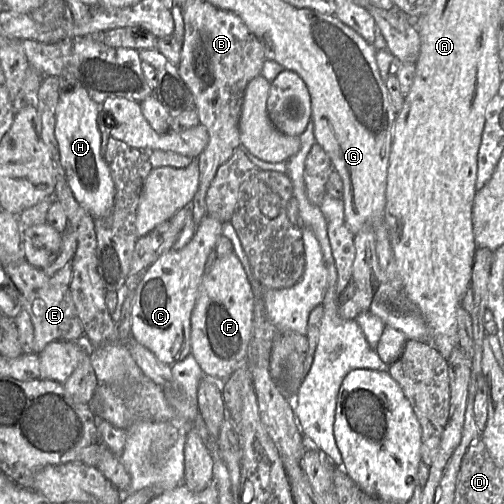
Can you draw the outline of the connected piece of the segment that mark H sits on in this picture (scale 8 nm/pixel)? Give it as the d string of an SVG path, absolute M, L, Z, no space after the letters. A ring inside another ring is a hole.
M81 85L72 91L60 93L55 110L55 138L66 180L76 201L94 219L110 213L115 197L114 182L101 149L97 120L99 110L100 105L91 99Z

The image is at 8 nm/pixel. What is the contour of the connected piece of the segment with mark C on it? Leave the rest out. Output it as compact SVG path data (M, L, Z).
M207 214L190 242L180 250L162 253L145 270L135 290L131 311L132 337L148 348L161 362L172 366L191 354L191 316L205 265L223 235L223 223Z

